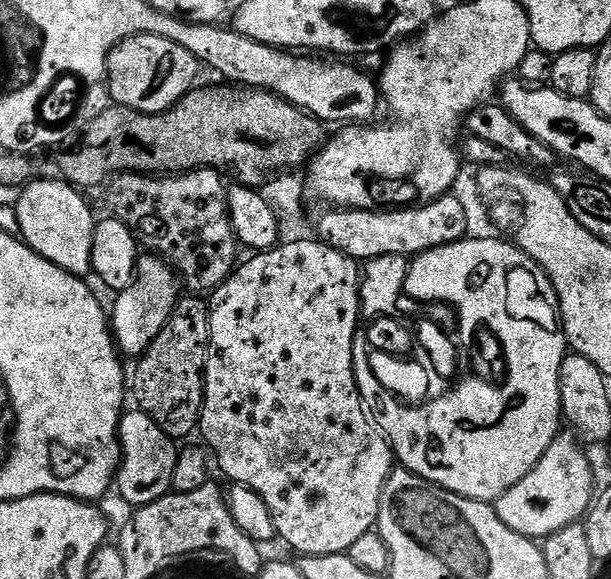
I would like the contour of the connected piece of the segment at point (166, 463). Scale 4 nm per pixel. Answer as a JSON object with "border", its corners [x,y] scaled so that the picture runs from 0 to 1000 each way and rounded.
{"border":[[[223,703],[200,712],[191,756],[198,762],[198,805],[191,808],[188,845],[198,850],[200,862],[211,876],[229,876],[254,869],[262,858],[275,858],[283,843],[280,820],[286,820],[293,781],[291,770],[283,770],[288,769],[285,756],[275,755],[247,717]]]}

